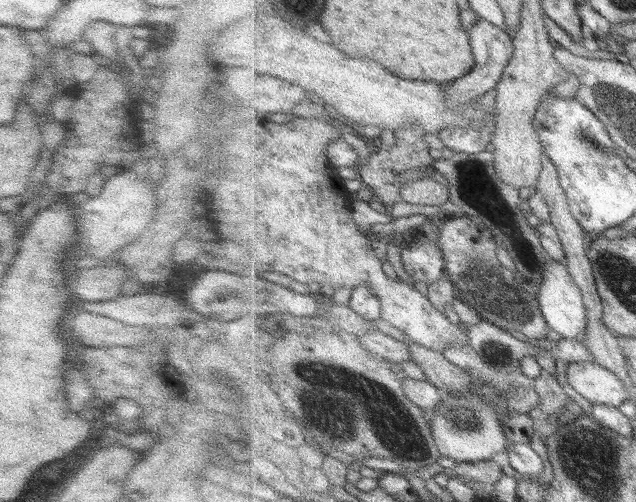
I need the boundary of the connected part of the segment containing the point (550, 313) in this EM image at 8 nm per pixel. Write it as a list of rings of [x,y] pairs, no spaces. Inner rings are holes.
[[[549,259],[549,264],[545,268],[545,282],[543,282],[543,288],[537,293],[537,297],[548,325],[560,334],[563,340],[581,340],[581,336],[585,336],[587,307],[584,295],[567,266]]]

